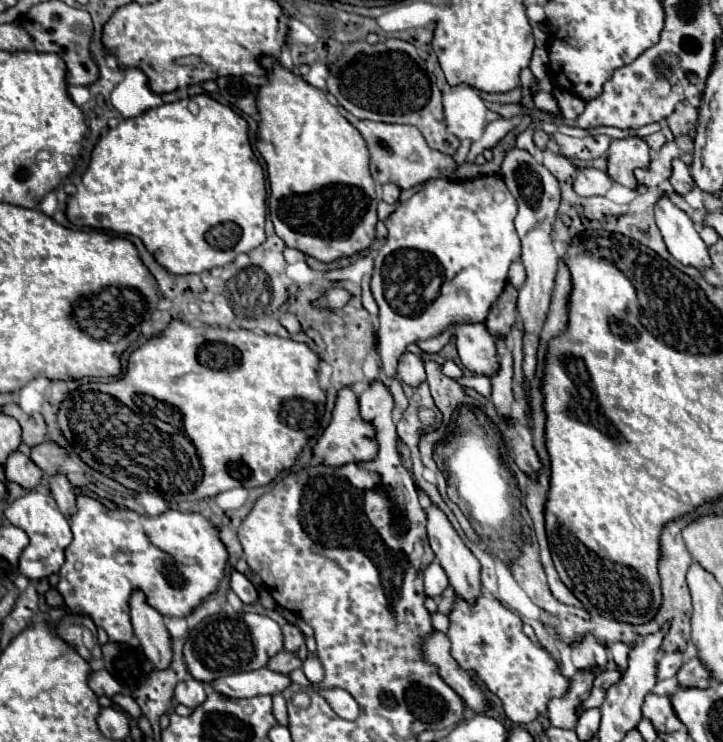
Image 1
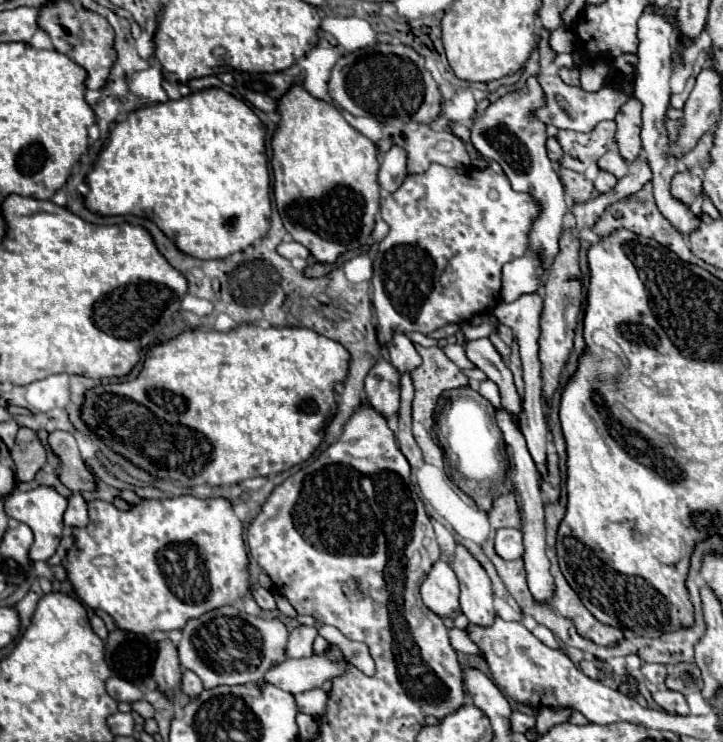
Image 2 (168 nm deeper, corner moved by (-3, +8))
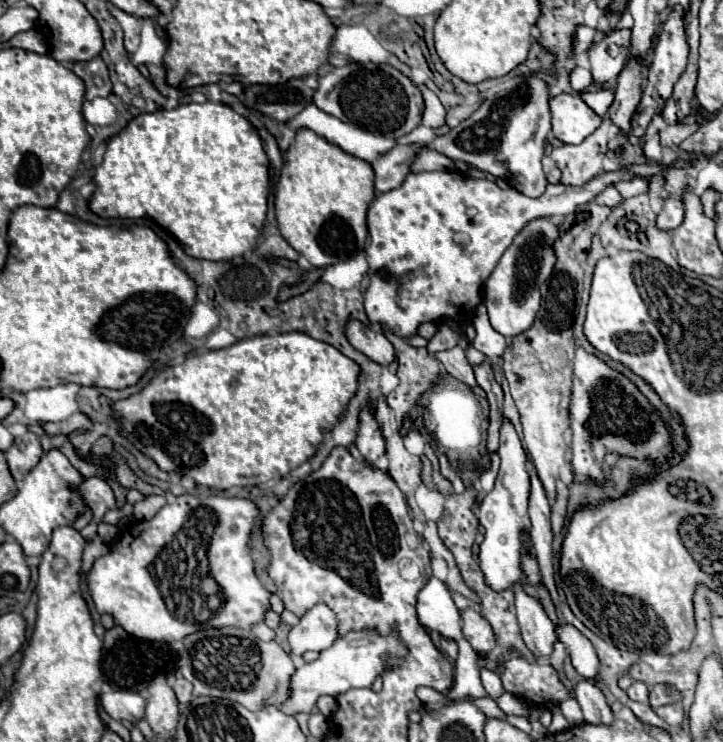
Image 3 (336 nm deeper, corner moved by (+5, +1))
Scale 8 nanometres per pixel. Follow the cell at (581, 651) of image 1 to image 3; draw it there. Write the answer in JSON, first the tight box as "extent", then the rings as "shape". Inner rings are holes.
{"extent":[576,680,614,726],"shape":[[[582,680],[576,686],[576,700],[578,700],[580,708],[582,708],[586,724],[610,726],[614,722],[614,716],[612,716],[608,704],[604,700],[604,694],[602,694],[602,690],[594,682]]]}

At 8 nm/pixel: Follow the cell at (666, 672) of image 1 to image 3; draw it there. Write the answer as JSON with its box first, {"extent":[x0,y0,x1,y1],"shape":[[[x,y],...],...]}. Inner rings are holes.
{"extent":[626,682,648,704],"shape":[[[634,682],[628,690],[626,690],[628,698],[634,700],[634,702],[642,702],[642,704],[648,704],[648,686],[642,684],[642,682]]]}

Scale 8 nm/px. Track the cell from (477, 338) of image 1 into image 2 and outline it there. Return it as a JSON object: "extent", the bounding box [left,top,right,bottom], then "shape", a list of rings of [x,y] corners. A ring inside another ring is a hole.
{"extent":[466,337,522,419],"shape":[[[486,337],[468,341],[466,355],[478,369],[482,369],[488,375],[488,379],[492,379],[498,385],[500,397],[502,397],[502,407],[506,411],[510,411],[514,419],[518,419],[518,415],[522,411],[522,403],[520,403],[520,397],[518,397],[514,381],[512,381],[512,371],[502,361],[502,355],[494,349],[492,341]]]}

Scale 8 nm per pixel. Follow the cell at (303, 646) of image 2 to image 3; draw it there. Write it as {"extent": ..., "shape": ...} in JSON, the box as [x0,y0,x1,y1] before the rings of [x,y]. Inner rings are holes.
{"extent":[288,604,338,656],"shape":[[[316,604],[310,608],[300,622],[290,630],[288,642],[292,654],[302,656],[306,650],[324,650],[338,638],[338,618],[326,604]]]}

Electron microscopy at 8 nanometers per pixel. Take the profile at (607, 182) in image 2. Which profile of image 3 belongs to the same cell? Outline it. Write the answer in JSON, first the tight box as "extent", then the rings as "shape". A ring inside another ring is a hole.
{"extent":[596,186,622,208],"shape":[[[608,186],[598,198],[596,198],[596,202],[600,204],[600,206],[610,206],[610,208],[616,208],[616,206],[620,206],[622,204],[622,196],[620,196],[620,192],[614,188],[614,186]]]}

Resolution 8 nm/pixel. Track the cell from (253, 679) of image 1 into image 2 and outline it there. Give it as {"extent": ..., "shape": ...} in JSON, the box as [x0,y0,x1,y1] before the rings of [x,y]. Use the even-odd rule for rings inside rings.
{"extent":[264,655,342,695],"shape":[[[312,655],[306,659],[286,659],[270,667],[264,681],[296,695],[320,687],[324,681],[340,675],[342,671],[342,663],[332,663],[326,655]]]}

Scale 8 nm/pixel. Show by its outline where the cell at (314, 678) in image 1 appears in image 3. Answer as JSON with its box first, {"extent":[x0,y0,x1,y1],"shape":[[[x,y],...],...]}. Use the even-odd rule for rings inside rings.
{"extent":[317,695,338,718],"shape":[[[329,695],[321,696],[317,700],[318,709],[328,718],[336,711],[337,706],[338,705],[335,698]]]}

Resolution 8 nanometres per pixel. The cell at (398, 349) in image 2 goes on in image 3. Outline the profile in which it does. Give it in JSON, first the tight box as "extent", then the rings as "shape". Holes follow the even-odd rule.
{"extent":[344,320,394,366],"shape":[[[348,320],[344,332],[350,344],[362,354],[366,354],[370,360],[382,366],[388,366],[394,360],[394,346],[388,342],[388,338],[382,332],[370,330],[360,320]]]}

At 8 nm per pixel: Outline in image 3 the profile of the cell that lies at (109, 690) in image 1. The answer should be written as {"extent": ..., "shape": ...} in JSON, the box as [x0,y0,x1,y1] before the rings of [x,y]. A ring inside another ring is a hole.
{"extent":[102,690,146,724],"shape":[[[118,690],[102,694],[102,706],[114,720],[128,720],[136,724],[144,716],[146,700],[138,692]]]}

